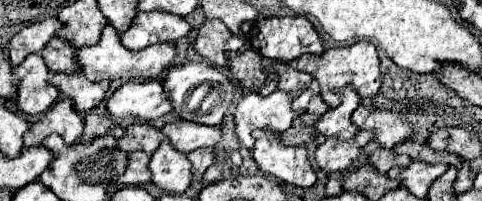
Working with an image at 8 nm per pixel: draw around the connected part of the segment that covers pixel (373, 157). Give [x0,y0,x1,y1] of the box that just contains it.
[365,141,411,173]

